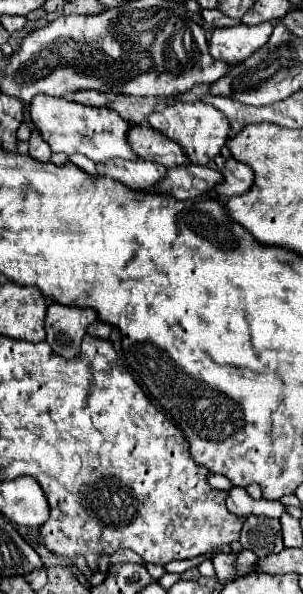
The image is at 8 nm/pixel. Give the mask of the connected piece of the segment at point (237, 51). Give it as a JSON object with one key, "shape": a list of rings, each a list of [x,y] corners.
{"shape":[[[241,23],[235,27],[215,29],[209,41],[209,53],[213,59],[225,61],[229,65],[241,63],[267,43],[271,31],[273,31],[271,23],[259,23],[259,25]]]}

